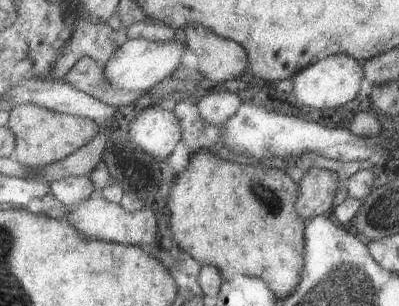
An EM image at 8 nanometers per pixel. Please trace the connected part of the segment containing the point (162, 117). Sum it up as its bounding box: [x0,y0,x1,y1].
[130,103,183,160]

